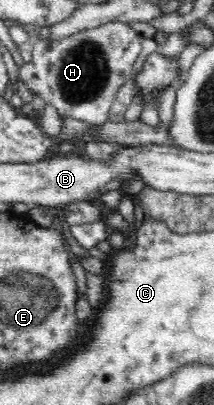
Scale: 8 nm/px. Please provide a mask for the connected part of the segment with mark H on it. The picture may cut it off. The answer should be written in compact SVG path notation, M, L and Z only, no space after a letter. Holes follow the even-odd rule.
M109 21L96 28L70 33L62 37L62 42L38 39L30 50L32 62L20 67L20 78L30 90L34 90L34 98L40 96L48 104L54 104L62 119L102 125L109 120L111 104L118 89L132 80L142 40L142 35L123 21ZM72 100L74 104L90 106L72 106Z

